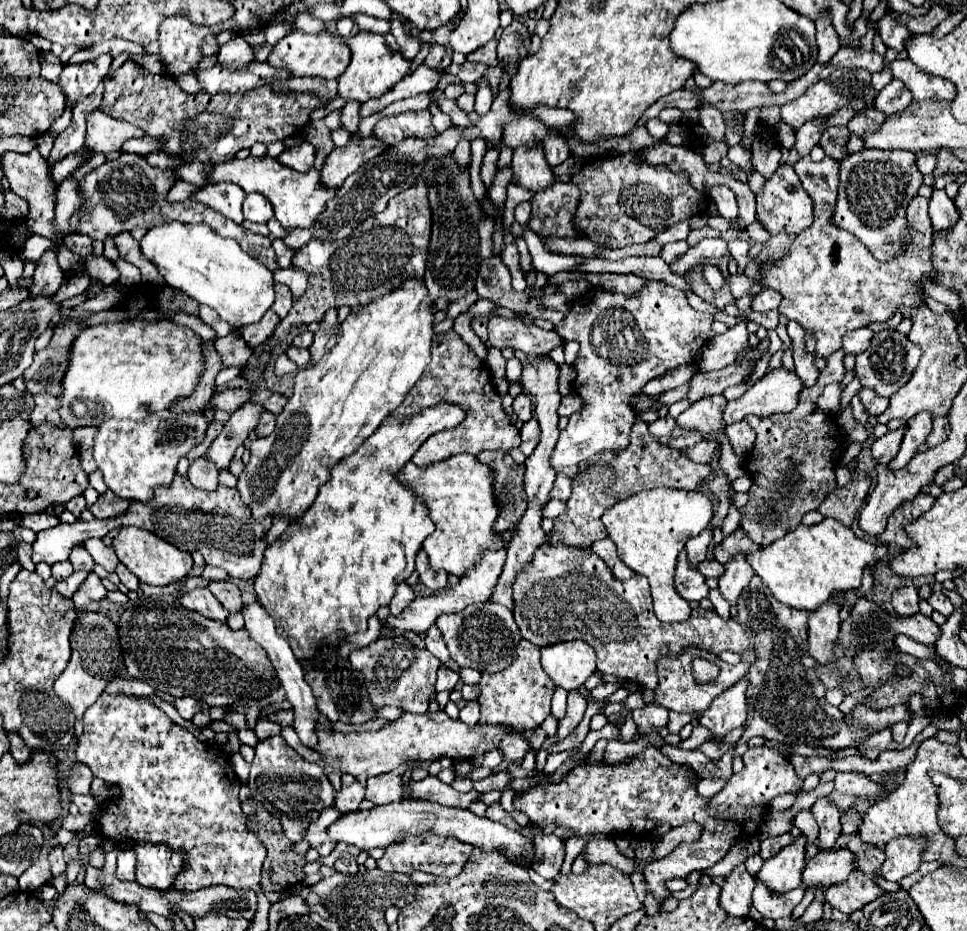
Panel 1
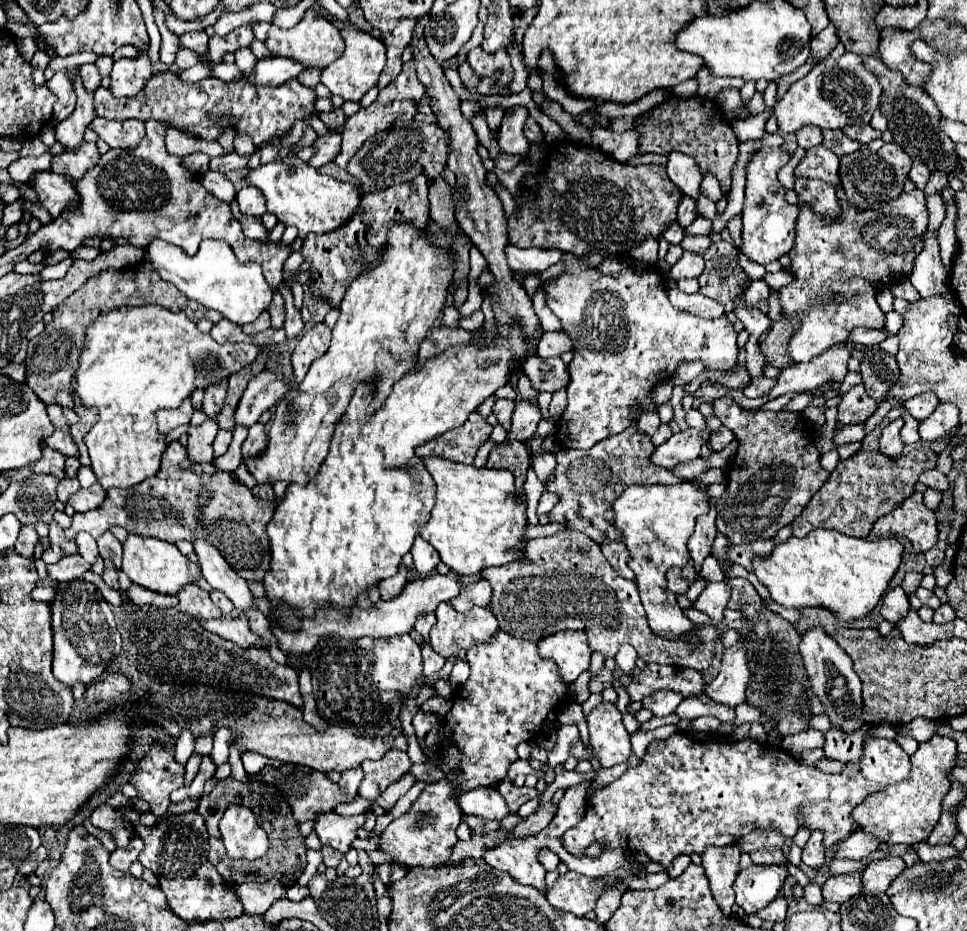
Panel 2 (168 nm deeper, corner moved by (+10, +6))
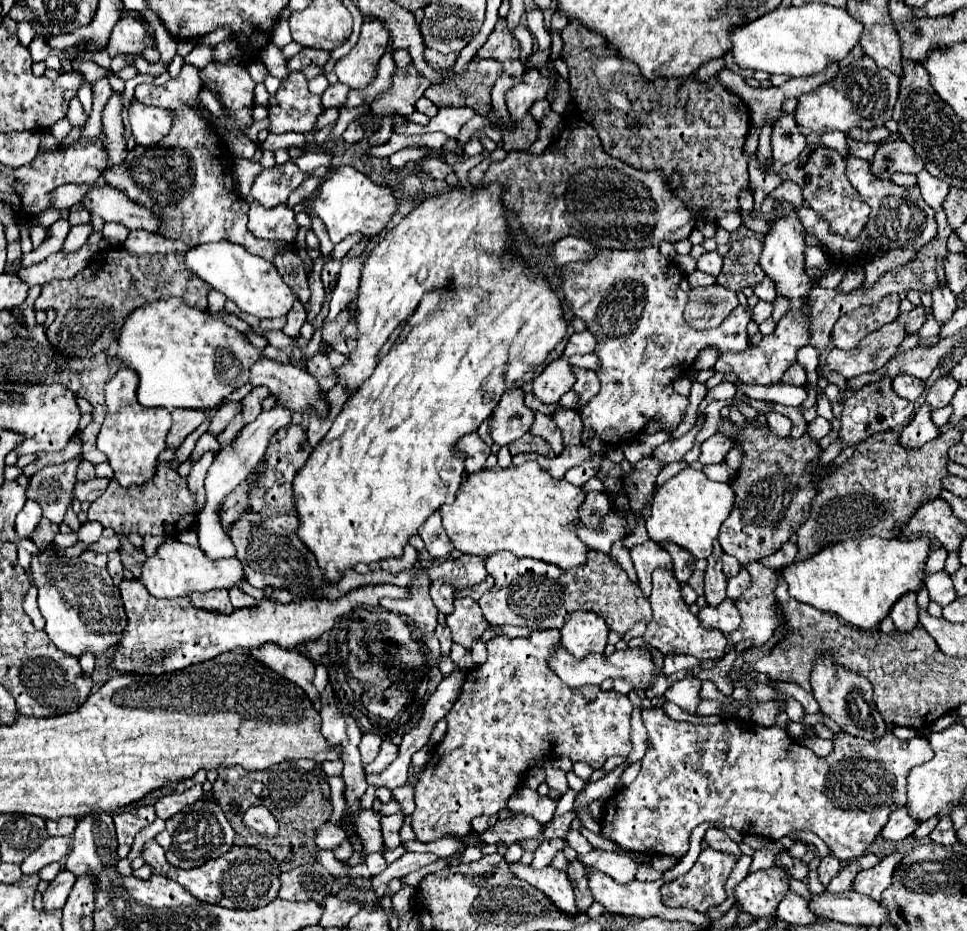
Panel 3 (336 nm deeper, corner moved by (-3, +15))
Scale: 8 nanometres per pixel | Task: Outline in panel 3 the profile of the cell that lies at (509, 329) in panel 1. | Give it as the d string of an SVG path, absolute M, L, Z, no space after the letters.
M589 331L573 333L569 343L567 343L567 349L565 349L563 357L569 359L575 353L595 353L595 347L597 347L597 341L595 341L595 337Z

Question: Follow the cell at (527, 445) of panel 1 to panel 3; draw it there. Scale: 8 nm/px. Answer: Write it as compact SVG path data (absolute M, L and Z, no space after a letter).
M559 357L533 379L533 395L543 403L557 403L563 393L571 391L575 381L571 363L565 357Z

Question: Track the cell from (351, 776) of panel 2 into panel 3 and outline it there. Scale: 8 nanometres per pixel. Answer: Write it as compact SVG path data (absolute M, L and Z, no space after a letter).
M367 733L361 737L361 743L359 743L359 751L361 751L361 761L367 765L373 761L373 757L377 757L379 753L379 745L381 745L381 737L379 735L373 735L373 733Z

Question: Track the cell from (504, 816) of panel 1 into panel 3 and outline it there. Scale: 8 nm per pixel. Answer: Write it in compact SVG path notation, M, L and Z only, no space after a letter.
M493 815L493 817L475 817L475 821L471 821L471 829L477 831L477 833L483 833L489 827L493 827L497 823L497 819L499 819L497 815Z

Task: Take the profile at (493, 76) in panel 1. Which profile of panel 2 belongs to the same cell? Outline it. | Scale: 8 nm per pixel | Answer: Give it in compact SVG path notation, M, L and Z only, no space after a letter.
M468 62L462 63L458 66L458 73L466 87L477 87L481 79L476 76Z

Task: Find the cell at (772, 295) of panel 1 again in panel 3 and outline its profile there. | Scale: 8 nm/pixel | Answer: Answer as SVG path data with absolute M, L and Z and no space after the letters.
M765 277L759 285L755 285L755 295L763 301L775 301L775 283L769 277Z

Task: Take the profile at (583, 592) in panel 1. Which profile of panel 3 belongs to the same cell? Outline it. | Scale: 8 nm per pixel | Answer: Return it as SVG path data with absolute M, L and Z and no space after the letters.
M493 553L485 559L487 573L495 579L491 591L487 591L479 605L485 619L491 625L519 625L529 629L561 629L573 611L585 609L599 613L611 631L625 635L639 621L651 621L651 605L643 597L639 585L631 583L627 573L613 563L605 553L589 553L587 565L563 571L555 565L519 559L513 553Z

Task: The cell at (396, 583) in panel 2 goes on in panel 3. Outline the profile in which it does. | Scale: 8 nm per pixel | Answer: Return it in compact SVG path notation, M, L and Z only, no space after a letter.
M405 545L403 549L403 557L395 557L395 559L383 559L379 561L381 567L385 571L391 571L391 573L399 573L399 571L405 571L405 569L411 569L417 561L417 551L411 547L411 545Z

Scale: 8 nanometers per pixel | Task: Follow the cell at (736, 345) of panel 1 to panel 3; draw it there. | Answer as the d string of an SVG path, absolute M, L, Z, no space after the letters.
M759 301L755 307L753 307L753 321L755 323L763 323L765 319L769 319L771 317L771 313L773 313L773 303L765 303L765 301Z

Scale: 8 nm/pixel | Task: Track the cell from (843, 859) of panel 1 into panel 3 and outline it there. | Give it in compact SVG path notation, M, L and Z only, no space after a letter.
M901 807L901 809L891 813L891 817L889 817L887 825L883 827L881 835L885 839L891 839L891 841L901 841L901 839L913 835L917 827L919 827L919 821L913 821L913 817L909 815L909 809Z

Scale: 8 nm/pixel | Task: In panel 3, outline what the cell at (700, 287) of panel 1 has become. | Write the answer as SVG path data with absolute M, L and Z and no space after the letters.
M755 237L739 239L731 245L729 253L723 261L723 271L717 277L717 283L739 293L745 287L755 287L763 281L765 273L759 265L759 253L763 251L763 243Z

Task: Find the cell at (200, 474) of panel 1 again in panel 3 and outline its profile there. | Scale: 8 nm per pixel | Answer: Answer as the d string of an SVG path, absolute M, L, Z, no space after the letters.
M229 401L229 403L223 403L217 411L215 411L215 415L213 415L213 421L211 421L211 425L209 425L209 433L213 433L213 435L219 435L225 427L227 427L227 423L241 411L241 403L237 401Z

